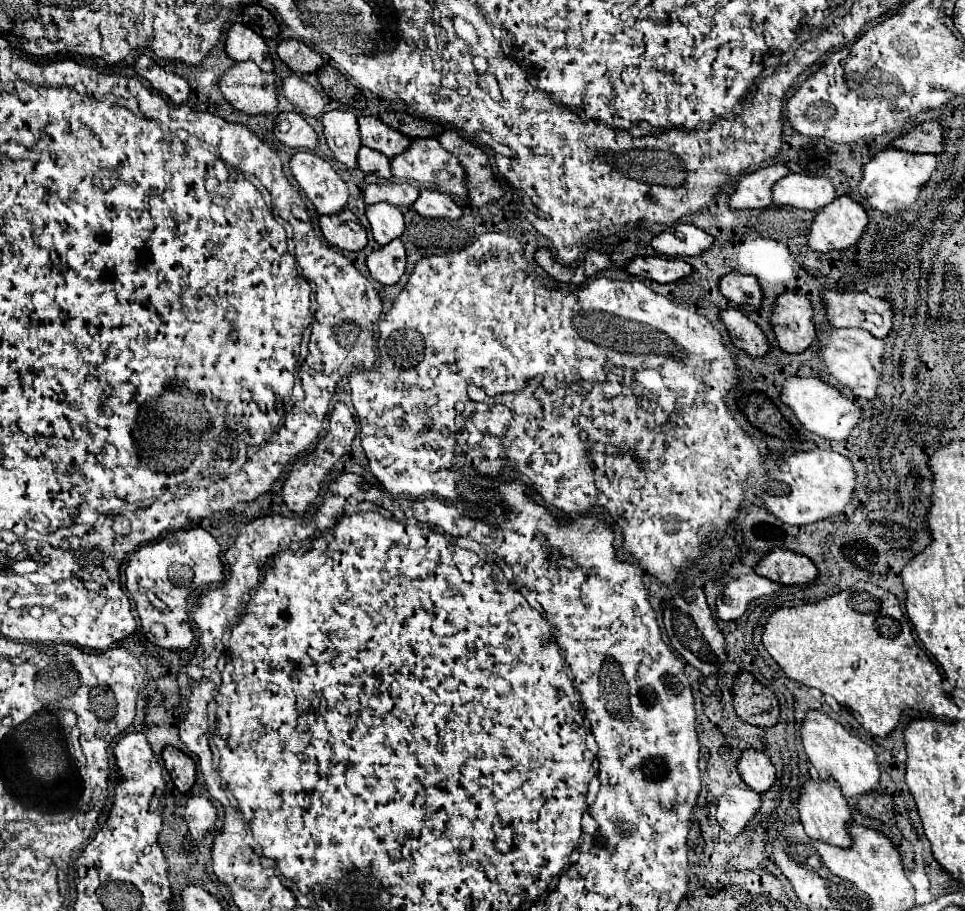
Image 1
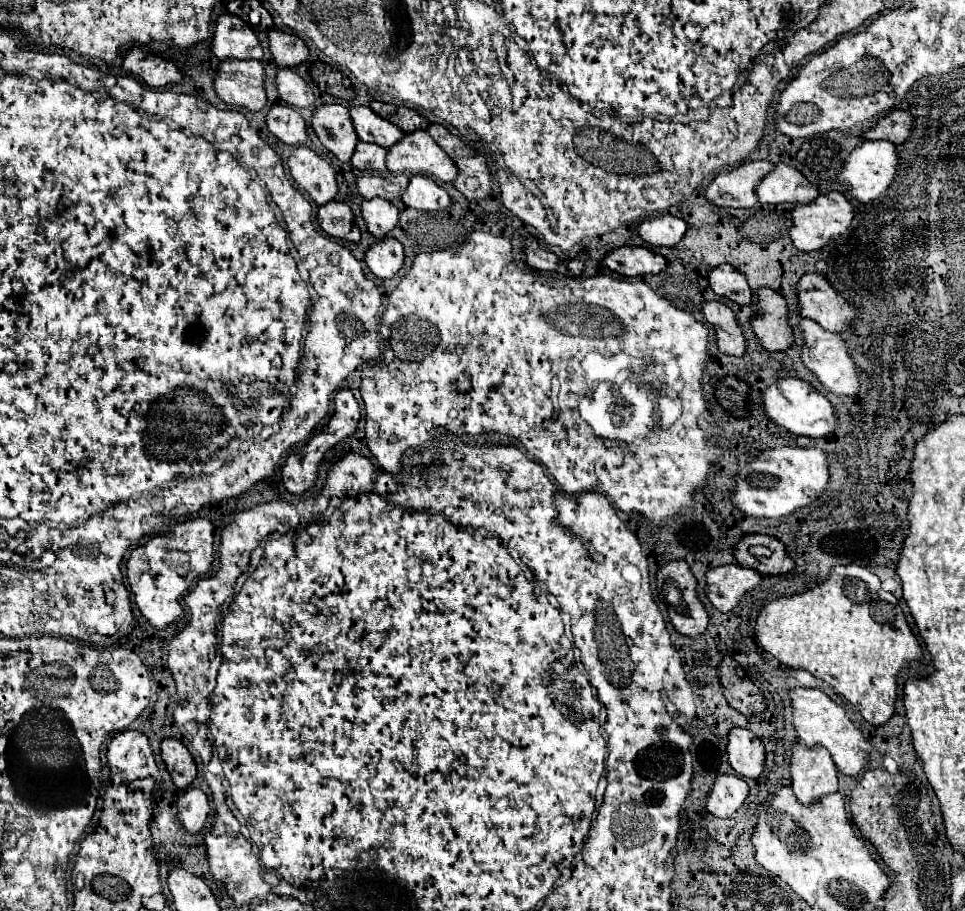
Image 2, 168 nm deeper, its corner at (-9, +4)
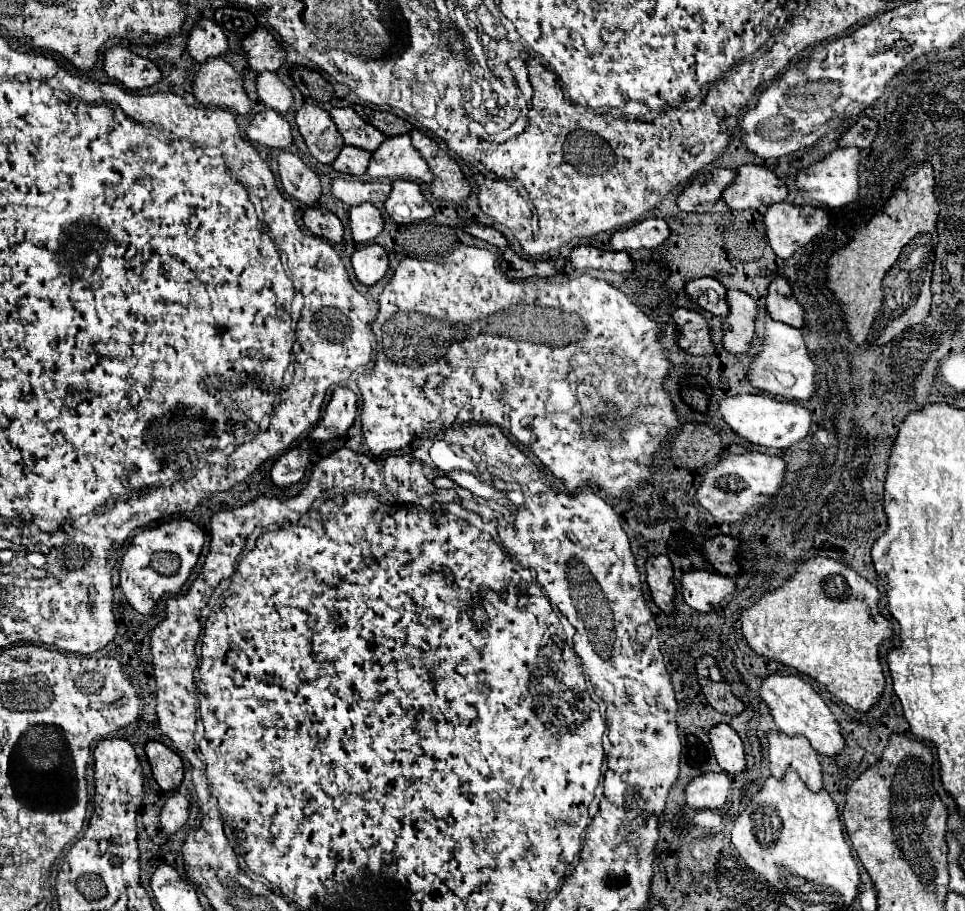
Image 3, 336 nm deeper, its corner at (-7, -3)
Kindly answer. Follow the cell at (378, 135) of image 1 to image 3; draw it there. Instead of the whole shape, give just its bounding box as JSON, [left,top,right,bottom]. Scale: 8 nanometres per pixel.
[329,107,385,151]

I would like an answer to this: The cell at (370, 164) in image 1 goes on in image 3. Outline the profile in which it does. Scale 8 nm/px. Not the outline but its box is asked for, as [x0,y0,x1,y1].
[333,147,371,175]

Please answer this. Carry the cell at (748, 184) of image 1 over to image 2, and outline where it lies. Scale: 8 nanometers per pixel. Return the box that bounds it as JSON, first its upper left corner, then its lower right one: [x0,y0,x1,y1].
[705,160,773,208]

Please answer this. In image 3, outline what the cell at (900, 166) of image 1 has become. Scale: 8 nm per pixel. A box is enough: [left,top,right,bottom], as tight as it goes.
[797,147,861,205]

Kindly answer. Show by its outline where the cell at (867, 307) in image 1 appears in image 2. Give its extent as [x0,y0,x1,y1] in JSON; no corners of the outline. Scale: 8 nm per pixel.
[795,274,857,332]

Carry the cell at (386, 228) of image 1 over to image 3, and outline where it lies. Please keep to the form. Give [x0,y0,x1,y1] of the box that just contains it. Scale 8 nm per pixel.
[351,203,385,243]

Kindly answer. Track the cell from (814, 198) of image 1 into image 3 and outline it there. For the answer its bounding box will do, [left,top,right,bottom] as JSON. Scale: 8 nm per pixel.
[723,165,787,209]

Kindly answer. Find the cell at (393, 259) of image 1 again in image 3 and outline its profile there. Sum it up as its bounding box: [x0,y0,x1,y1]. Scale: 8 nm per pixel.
[351,243,389,285]

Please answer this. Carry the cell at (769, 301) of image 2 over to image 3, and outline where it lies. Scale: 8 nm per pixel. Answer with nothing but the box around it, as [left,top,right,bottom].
[723,291,757,353]

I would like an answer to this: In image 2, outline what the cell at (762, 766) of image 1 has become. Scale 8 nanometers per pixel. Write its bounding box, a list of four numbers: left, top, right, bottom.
[727,728,763,778]

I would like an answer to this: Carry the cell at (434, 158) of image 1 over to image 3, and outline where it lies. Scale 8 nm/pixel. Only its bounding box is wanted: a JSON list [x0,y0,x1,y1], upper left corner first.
[367,135,433,181]

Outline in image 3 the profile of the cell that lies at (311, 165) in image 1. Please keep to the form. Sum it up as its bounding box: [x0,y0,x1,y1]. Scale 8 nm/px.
[279,151,321,205]

